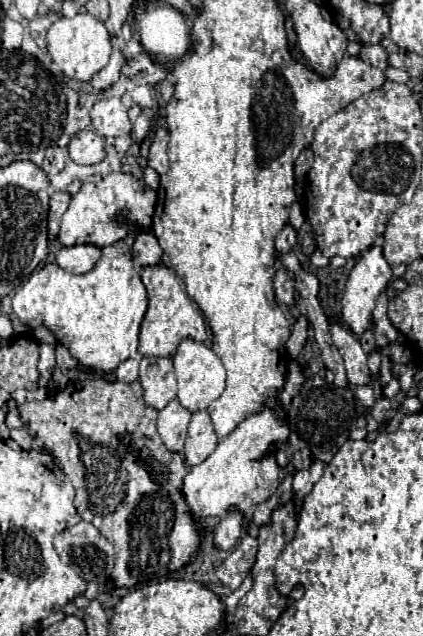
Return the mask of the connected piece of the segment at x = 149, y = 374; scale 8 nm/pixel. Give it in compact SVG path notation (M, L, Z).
M142 357L140 361L142 399L152 409L164 409L176 399L176 381L168 357Z

